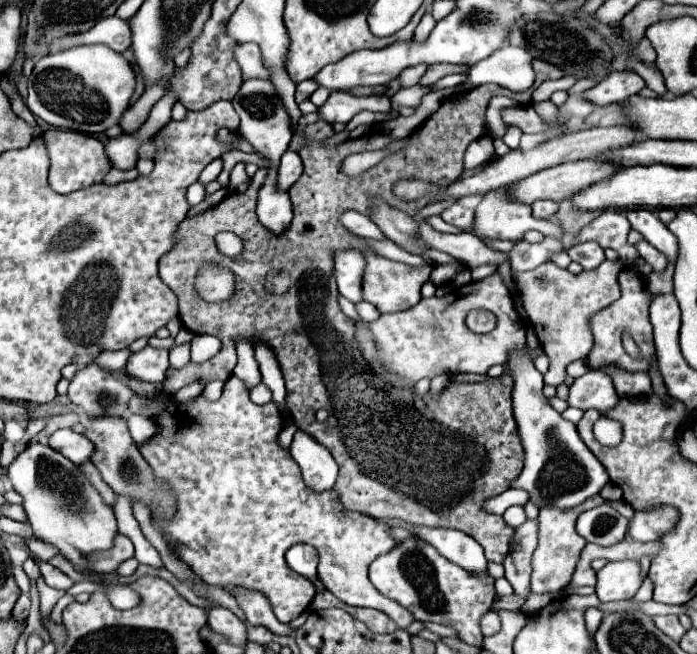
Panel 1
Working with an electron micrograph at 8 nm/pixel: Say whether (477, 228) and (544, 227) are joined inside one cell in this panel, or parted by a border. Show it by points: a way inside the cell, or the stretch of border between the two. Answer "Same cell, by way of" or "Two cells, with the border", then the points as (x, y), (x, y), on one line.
Same cell, by way of (513, 224)

